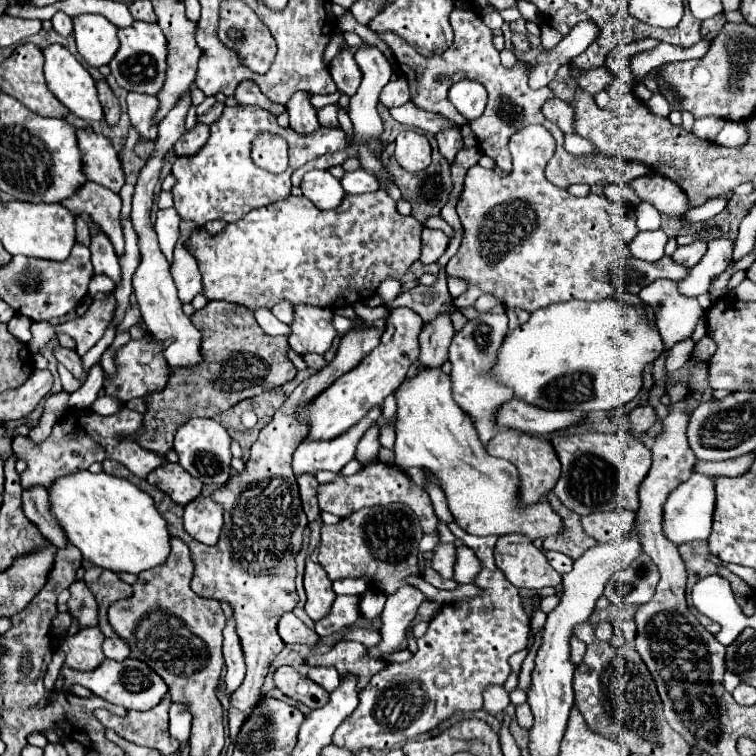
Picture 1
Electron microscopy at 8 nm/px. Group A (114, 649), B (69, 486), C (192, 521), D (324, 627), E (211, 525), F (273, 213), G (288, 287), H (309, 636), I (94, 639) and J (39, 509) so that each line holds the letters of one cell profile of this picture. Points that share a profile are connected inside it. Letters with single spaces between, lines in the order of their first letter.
A
B
C E
D
F G
H
I
J

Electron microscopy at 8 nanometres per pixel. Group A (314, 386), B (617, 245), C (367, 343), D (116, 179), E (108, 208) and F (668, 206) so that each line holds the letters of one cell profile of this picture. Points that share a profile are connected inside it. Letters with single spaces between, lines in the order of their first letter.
A C
B
D
E
F

